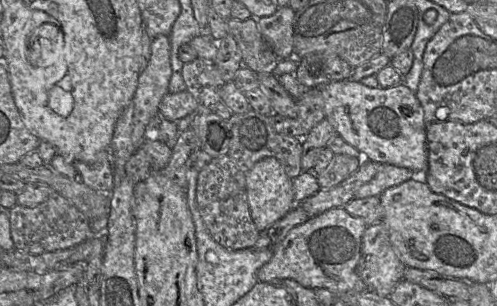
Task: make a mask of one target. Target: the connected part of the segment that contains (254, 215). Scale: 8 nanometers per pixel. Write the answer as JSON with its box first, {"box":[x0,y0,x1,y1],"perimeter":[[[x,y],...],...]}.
{"box":[245,157,295,233],"perimeter":[[[273,157],[258,161],[245,176],[251,218],[259,233],[263,233],[295,206],[292,179],[287,176],[281,163]]]}

